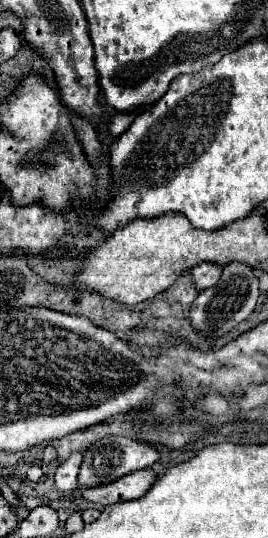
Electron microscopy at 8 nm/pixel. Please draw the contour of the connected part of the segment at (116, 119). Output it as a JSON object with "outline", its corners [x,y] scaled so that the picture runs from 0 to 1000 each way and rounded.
{"outline":[[[511,204],[511,208],[481,208],[481,212],[429,212],[429,216],[414,216],[407,227],[392,230],[392,234],[399,234],[399,245],[407,245],[414,253],[459,249],[459,245],[481,238],[481,230],[504,223],[511,212],[519,212],[519,204]]]}

